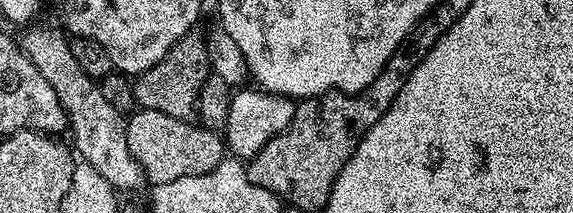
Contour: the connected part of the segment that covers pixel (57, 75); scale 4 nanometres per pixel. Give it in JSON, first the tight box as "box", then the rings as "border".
{"box":[18,22,145,192],"border":[[[40,22],[25,26],[24,36],[19,36],[18,42],[26,57],[34,61],[34,69],[38,69],[38,73],[50,81],[54,93],[58,93],[58,101],[62,101],[62,109],[68,115],[67,130],[72,131],[75,154],[83,162],[94,165],[94,169],[98,169],[117,192],[136,191],[145,186],[144,170],[138,161],[134,161],[130,145],[126,143],[128,125],[125,116],[102,97],[99,82],[82,73],[82,65],[78,65],[74,53],[70,53],[70,39],[63,26],[51,27]]]}

